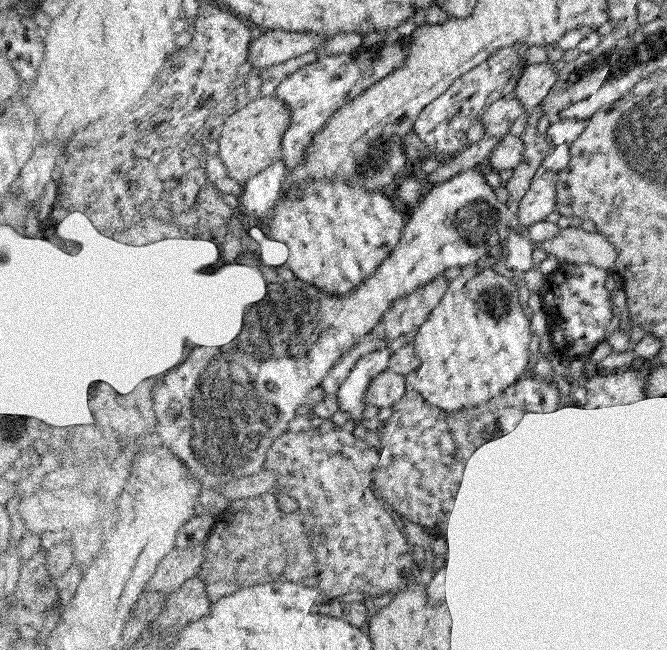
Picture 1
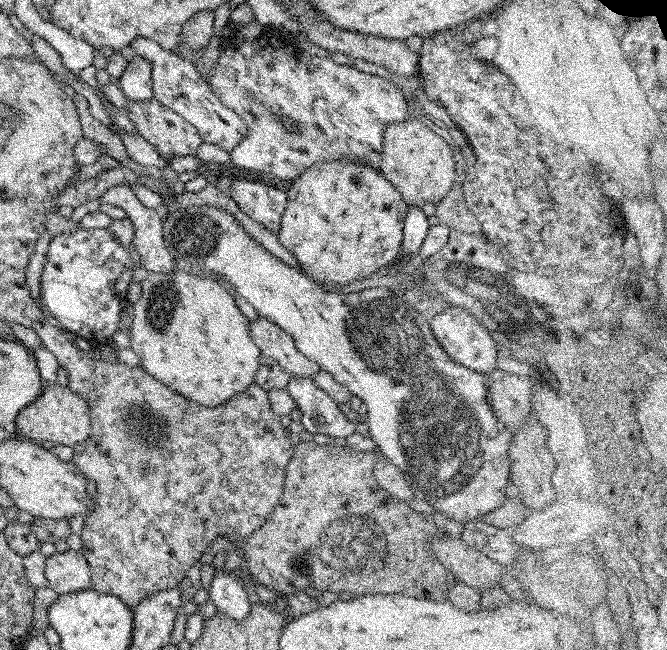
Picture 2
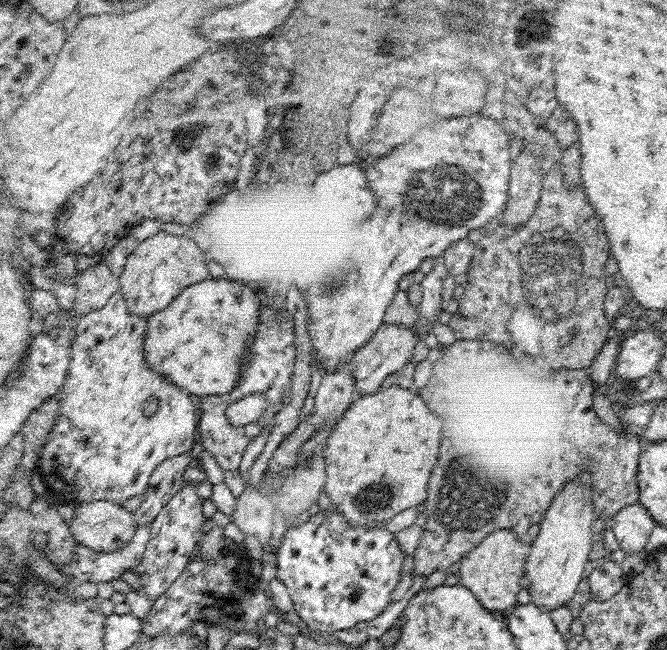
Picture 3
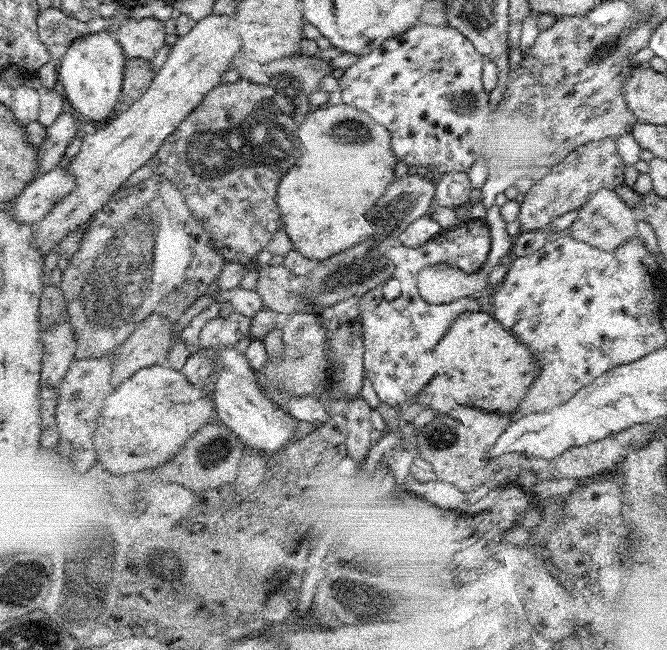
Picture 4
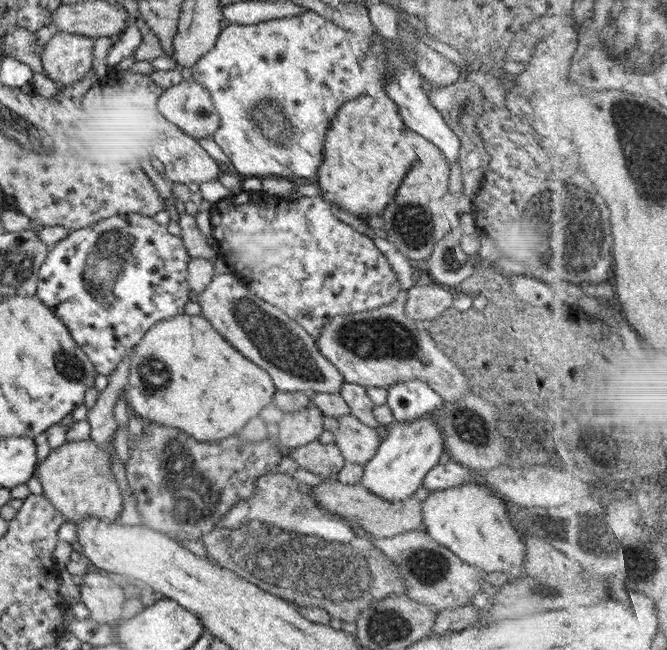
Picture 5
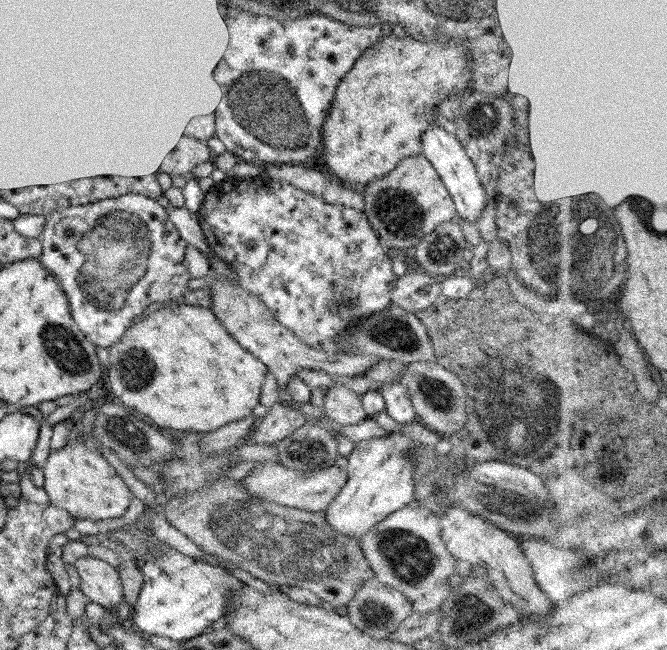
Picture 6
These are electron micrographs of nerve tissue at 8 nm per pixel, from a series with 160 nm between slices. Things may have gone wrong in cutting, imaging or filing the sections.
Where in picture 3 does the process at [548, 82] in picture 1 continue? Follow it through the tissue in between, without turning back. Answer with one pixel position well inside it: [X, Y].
[89, 566]

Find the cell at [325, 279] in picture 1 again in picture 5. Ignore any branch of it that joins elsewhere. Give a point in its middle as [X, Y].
[365, 154]

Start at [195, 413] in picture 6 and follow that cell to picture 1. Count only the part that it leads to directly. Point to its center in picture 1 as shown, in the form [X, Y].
[478, 343]

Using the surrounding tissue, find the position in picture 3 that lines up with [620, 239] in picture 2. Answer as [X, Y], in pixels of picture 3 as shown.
[192, 61]

